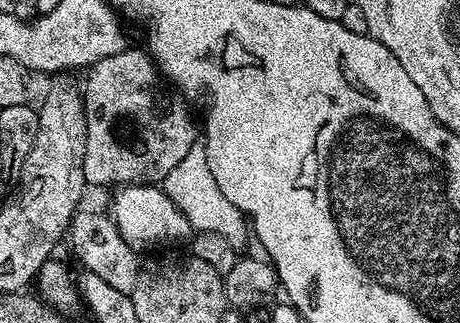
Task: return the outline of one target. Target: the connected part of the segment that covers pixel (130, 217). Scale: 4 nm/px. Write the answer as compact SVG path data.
M128 185L118 188L114 193L112 220L119 234L138 253L171 247L177 243L188 242L193 230L186 215L162 188L149 185Z

